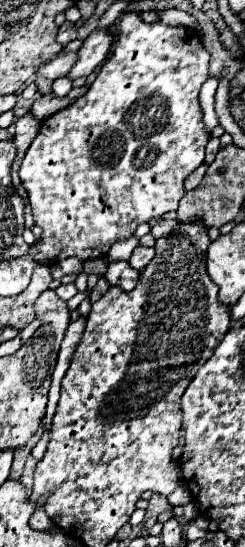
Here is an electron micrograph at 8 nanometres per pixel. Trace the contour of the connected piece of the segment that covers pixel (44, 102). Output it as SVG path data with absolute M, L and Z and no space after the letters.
M82 86L82 88L72 88L64 98L58 98L54 92L50 94L42 94L34 104L32 104L32 116L36 120L44 120L48 116L52 116L54 112L66 108L68 104L72 104L76 98L84 96L88 90L88 86Z

